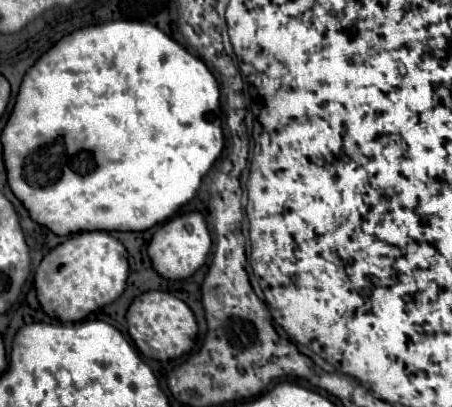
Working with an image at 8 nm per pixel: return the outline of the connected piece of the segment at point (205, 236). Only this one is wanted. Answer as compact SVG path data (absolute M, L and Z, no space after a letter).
M186 212L170 218L154 232L148 246L148 254L154 270L160 276L168 280L182 280L182 278L190 278L206 262L210 248L212 248L212 238L204 216L200 212Z

